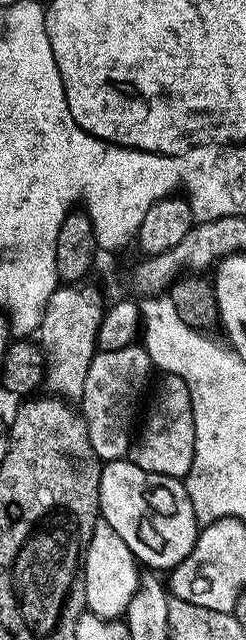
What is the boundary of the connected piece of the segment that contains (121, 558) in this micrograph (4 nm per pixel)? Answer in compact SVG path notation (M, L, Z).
M99 519L95 522L95 529L91 533L91 541L87 551L83 554L83 595L85 605L90 612L108 619L118 618L126 614L129 603L139 586L141 569L135 557L129 551L125 539L110 526L107 520Z

